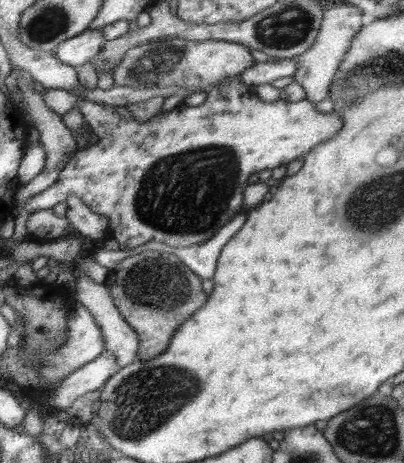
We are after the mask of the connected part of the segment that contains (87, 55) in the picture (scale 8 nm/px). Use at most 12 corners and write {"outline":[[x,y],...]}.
{"outline":[[101,29],[69,37],[53,50],[77,68],[102,49]]}

